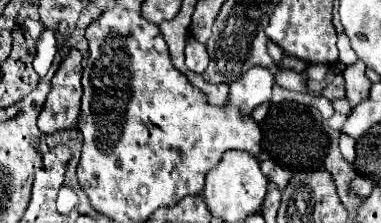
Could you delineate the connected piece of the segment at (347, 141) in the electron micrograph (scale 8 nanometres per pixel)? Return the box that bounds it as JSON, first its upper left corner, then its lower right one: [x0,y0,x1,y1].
[340,132,356,162]

